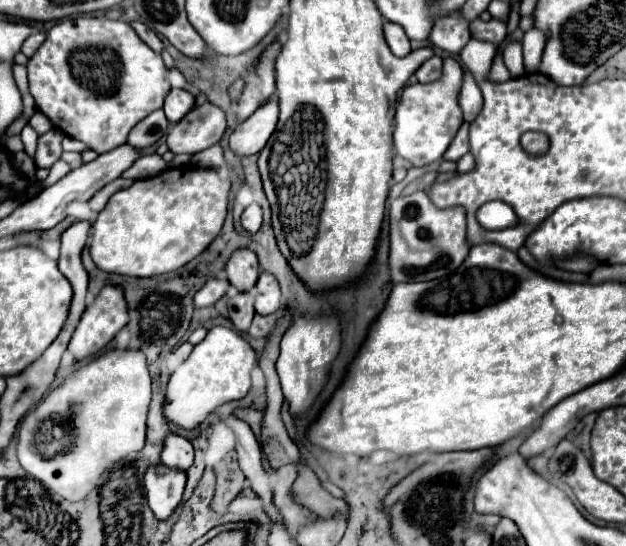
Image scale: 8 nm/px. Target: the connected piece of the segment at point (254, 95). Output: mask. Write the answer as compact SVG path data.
M275 40L271 46L267 46L267 50L261 56L261 62L259 62L257 70L253 74L249 74L247 86L245 86L243 94L239 96L241 98L239 110L237 110L239 122L245 120L257 108L257 104L261 104L265 98L269 98L275 92L273 62L275 62L275 56L277 56L279 48L281 48L279 40Z

